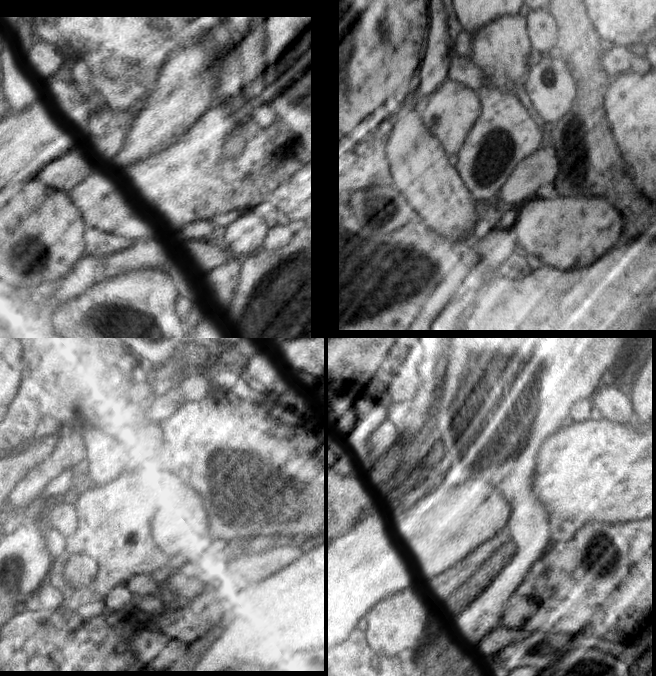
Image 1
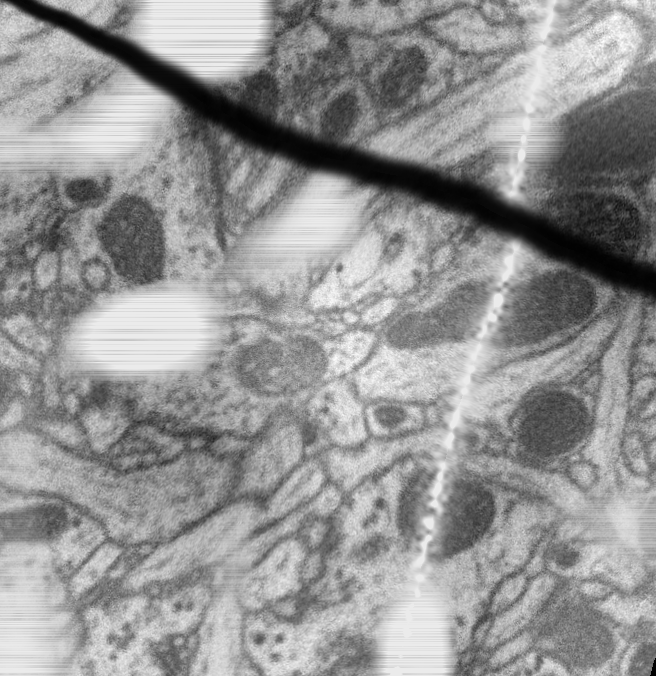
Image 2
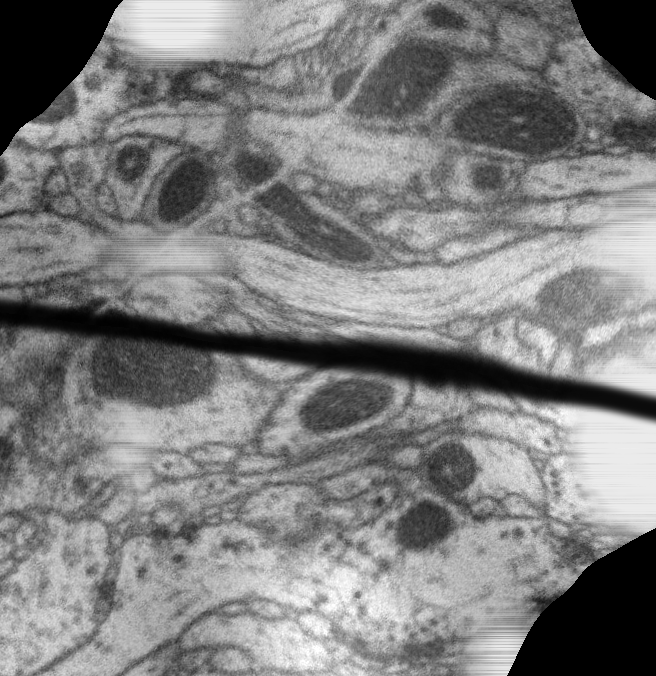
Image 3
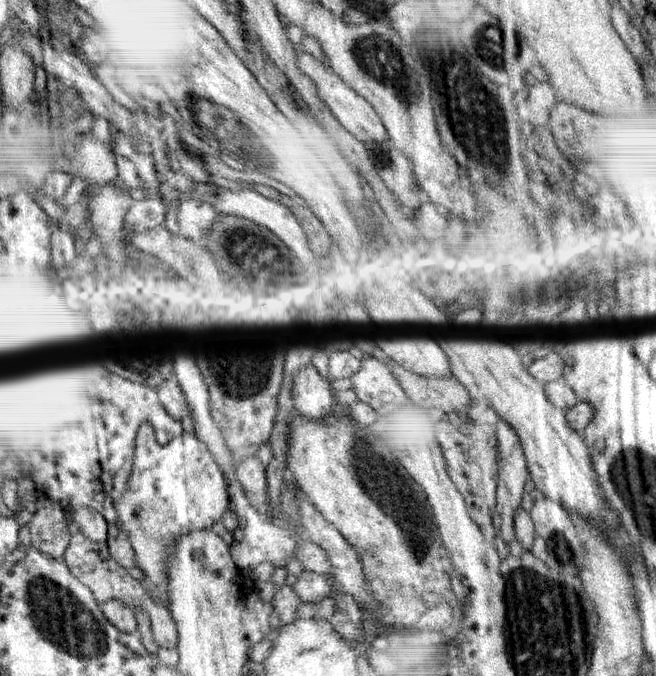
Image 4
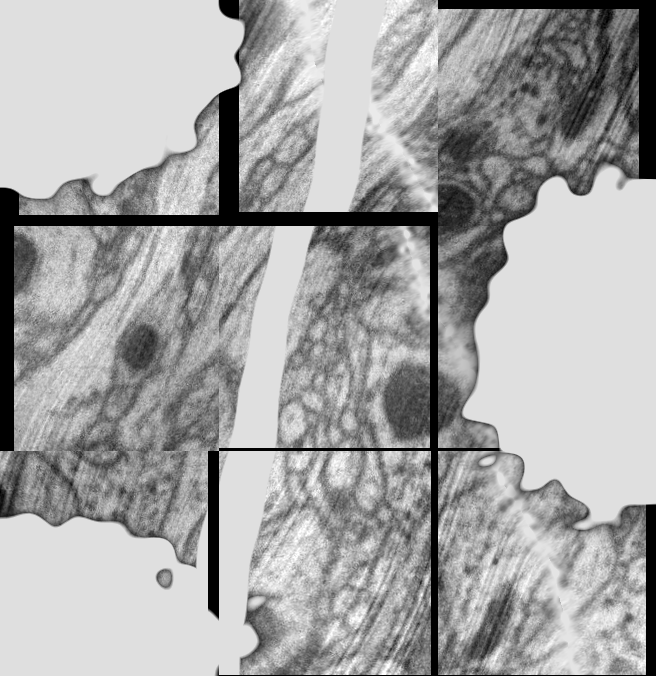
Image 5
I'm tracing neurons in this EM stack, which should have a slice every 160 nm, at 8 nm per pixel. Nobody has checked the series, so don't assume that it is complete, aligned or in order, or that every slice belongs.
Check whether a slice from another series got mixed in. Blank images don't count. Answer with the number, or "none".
1

